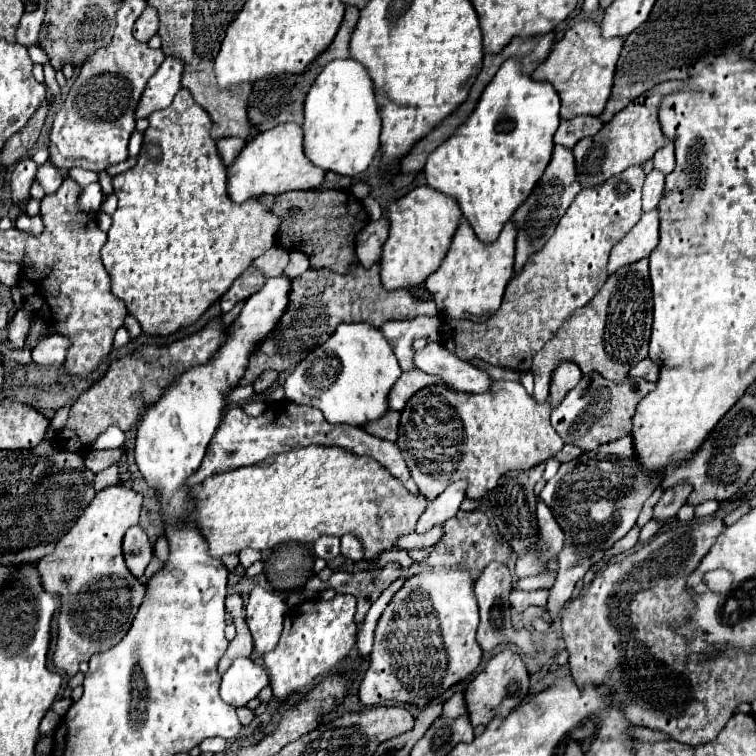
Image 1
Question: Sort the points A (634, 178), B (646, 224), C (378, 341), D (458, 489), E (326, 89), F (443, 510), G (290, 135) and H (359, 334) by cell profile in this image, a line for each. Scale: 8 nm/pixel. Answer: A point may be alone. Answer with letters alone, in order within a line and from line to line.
A
B
C H
D F
E
G

